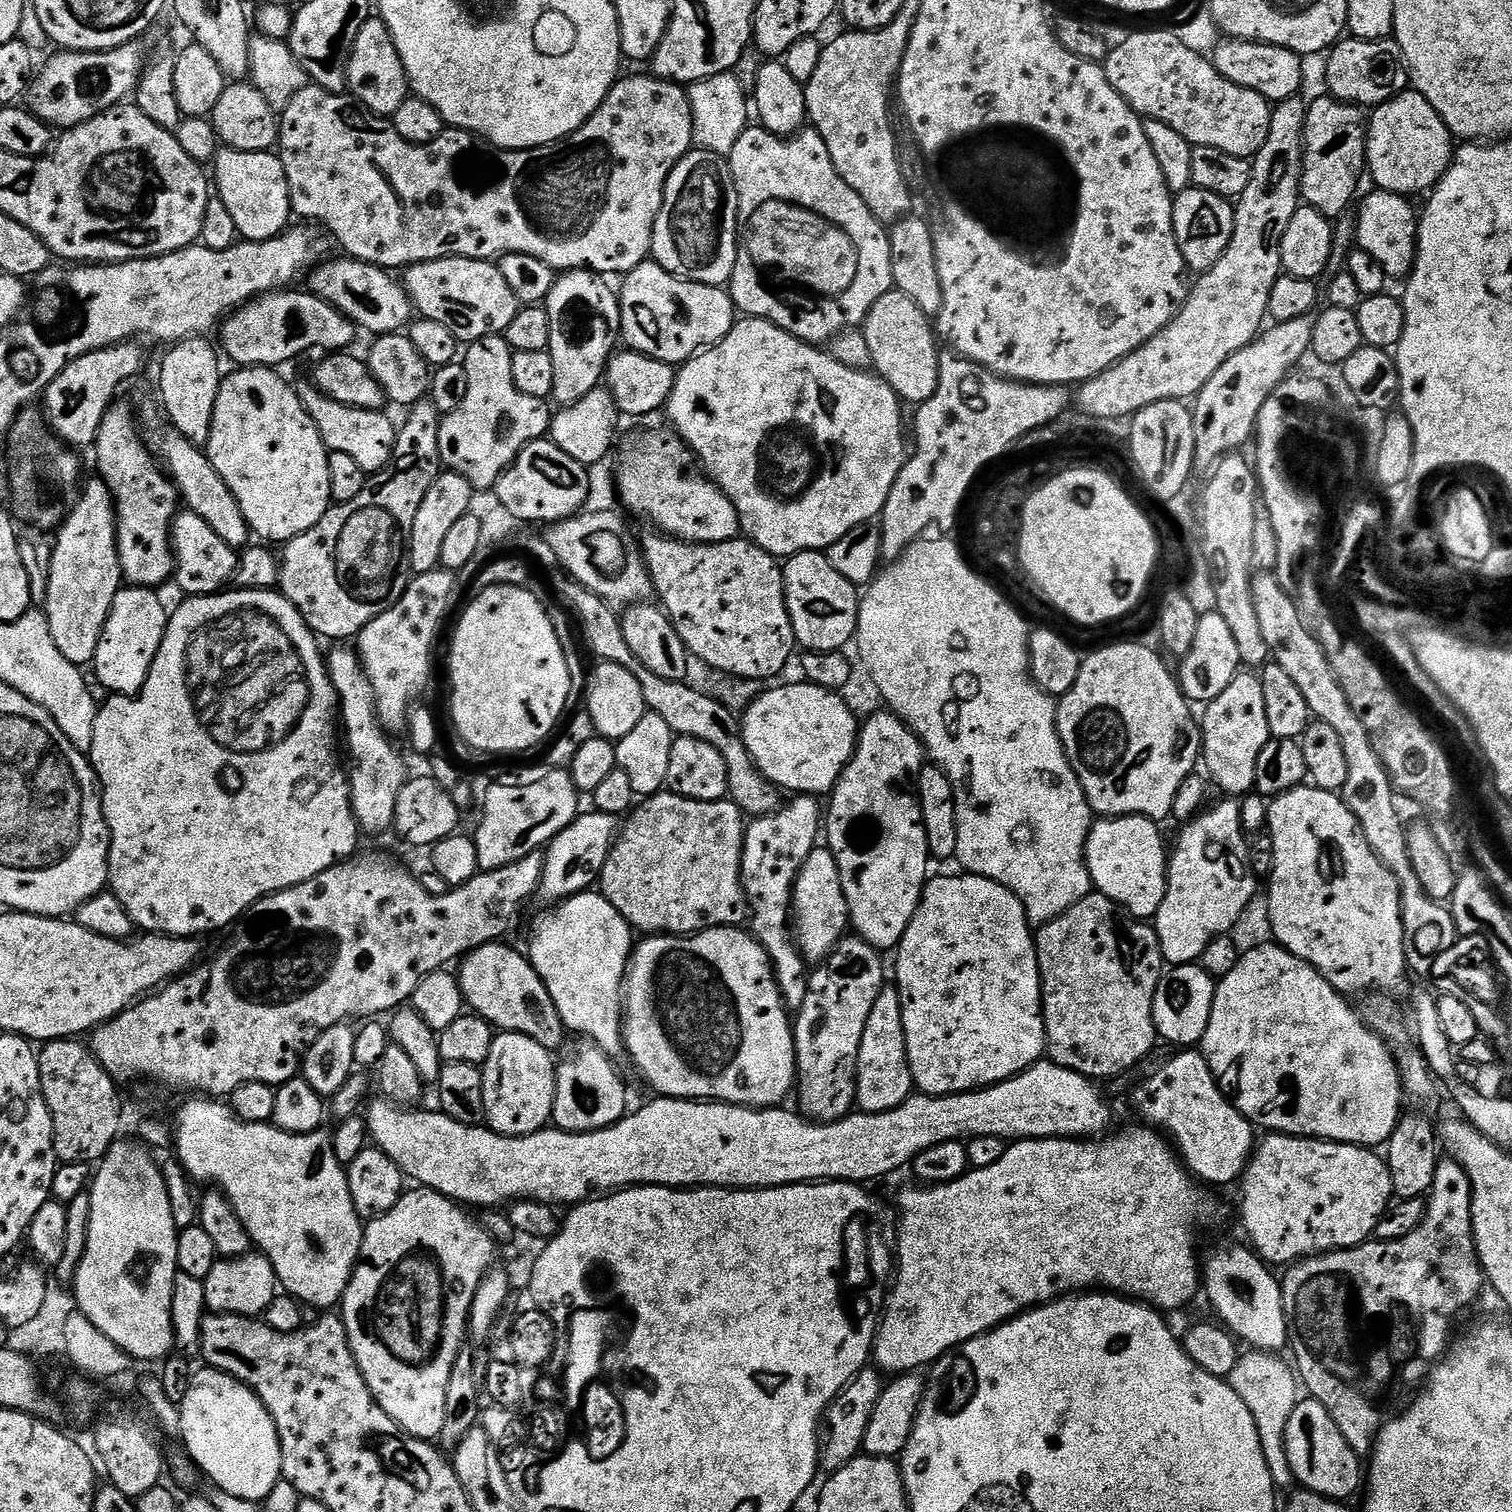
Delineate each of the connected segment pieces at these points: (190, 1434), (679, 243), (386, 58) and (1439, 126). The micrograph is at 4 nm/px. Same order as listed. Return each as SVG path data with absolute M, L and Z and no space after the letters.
M201 1367L201 1372L191 1373L184 1400L179 1404L179 1435L184 1435L187 1455L201 1473L204 1472L216 1483L221 1492L234 1498L242 1498L253 1502L264 1502L274 1490L274 1486L282 1478L280 1467L280 1439L276 1433L274 1422L266 1410L266 1406L257 1398L255 1392L242 1381L220 1372L216 1368Z
M696 148L688 152L676 163L666 182L662 210L656 219L652 235L652 256L655 263L661 264L667 272L682 280L692 280L696 284L724 286L731 281L736 261L736 223L740 199L732 172L728 169L727 159L717 152L707 152Z
M379 15L369 16L362 30L358 30L358 38L354 38L348 59L348 92L361 108L385 118L392 117L410 95L408 75L402 66L398 46L394 46L394 38Z
M1415 90L1400 92L1371 113L1367 121L1368 154L1366 168L1372 172L1372 180L1382 192L1397 192L1405 198L1412 198L1415 192L1427 193L1436 187L1446 170L1452 165L1454 137L1452 131L1442 122L1438 110L1422 98Z

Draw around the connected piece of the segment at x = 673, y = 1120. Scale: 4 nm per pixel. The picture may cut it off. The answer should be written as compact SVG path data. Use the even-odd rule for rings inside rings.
M1041 1058L1024 1072L989 1088L977 1088L975 1092L959 1092L953 1096L913 1094L894 1110L856 1110L833 1124L806 1122L799 1111L787 1112L784 1106L743 1108L741 1104L671 1098L652 1098L656 1100L642 1105L637 1112L629 1111L617 1124L597 1132L561 1132L555 1126L548 1126L529 1136L503 1136L487 1126L454 1122L454 1118L439 1110L412 1112L416 1110L393 1104L387 1098L379 1098L367 1105L366 1121L371 1143L382 1149L409 1181L416 1180L412 1182L433 1188L461 1206L473 1204L479 1210L496 1210L517 1200L537 1200L549 1206L575 1206L601 1194L633 1186L781 1188L787 1184L830 1180L880 1180L907 1164L909 1167L922 1153L930 1150L930 1146L938 1146L947 1140L967 1142L976 1136L996 1136L1005 1142L1096 1138L1107 1133L1112 1124L1112 1112L1096 1088L1099 1087L1088 1077L1066 1066L1058 1066L1053 1060Z

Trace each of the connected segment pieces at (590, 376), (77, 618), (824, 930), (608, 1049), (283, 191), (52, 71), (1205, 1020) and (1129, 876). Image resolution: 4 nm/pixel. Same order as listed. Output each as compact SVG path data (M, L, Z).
M568 270L557 275L546 301L550 318L550 346L547 352L554 358L554 390L551 399L557 400L560 408L569 408L574 402L586 398L590 390L601 387L606 376L606 365L617 351L621 339L620 298L607 284L603 275L587 270Z
M99 478L87 484L88 481L79 489L76 503L55 533L46 583L48 597L42 605L54 646L77 666L91 665L95 661L98 638L106 626L110 606L122 587L112 492Z
M817 846L806 858L798 874L796 884L792 887L792 908L794 916L800 919L798 924L798 943L800 955L809 965L816 966L828 959L841 940L845 939L850 928L848 903L842 890L842 878L838 862L827 847Z
M599 891L580 892L569 900L559 901L549 907L545 916L536 920L532 928L532 941L526 947L526 955L531 960L536 973L542 978L554 1006L569 1033L577 1032L580 1038L600 1048L610 1058L623 1057L624 1021L622 1019L622 997L624 981L628 975L628 961L634 951L634 929L627 924L622 914Z
M221 147L214 161L214 192L219 200L226 202L234 218L237 233L245 241L269 240L280 235L293 219L292 199L286 182L286 170L275 151L247 152Z
M133 42L105 52L57 51L57 56L50 57L44 69L35 73L26 93L27 107L45 124L60 130L75 128L107 108L115 108L135 93L140 82L146 63L146 52L140 46Z
M1199 963L1178 964L1161 975L1160 985L1154 994L1154 1026L1161 1041L1176 1046L1196 1046L1210 1026L1210 1010L1214 1006L1217 981Z
M1109 816L1093 823L1088 831L1088 842L1084 847L1084 863L1087 867L1095 891L1113 900L1134 920L1151 921L1158 914L1168 889L1169 849L1164 849L1161 825L1148 816Z

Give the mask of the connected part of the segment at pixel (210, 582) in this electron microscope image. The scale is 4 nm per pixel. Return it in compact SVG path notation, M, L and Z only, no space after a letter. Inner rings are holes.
M187 510L177 511L172 520L172 558L174 561L174 584L184 591L185 597L215 596L233 583L238 563L237 549L230 547L210 527L206 518Z

